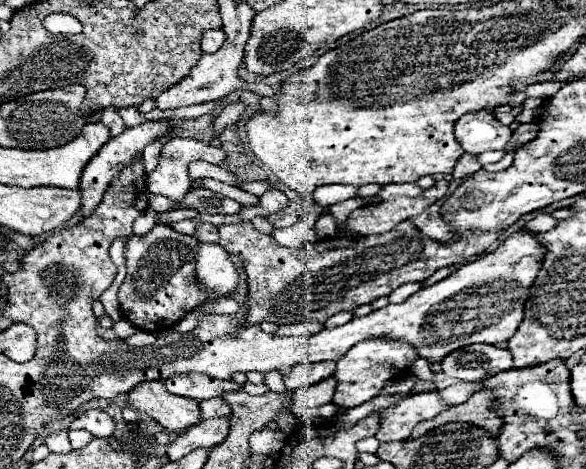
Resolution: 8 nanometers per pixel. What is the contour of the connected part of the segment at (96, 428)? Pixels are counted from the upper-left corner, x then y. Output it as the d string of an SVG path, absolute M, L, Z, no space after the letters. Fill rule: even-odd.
M88 410L84 416L74 418L74 422L70 424L72 430L76 428L86 428L88 432L92 432L94 436L112 436L114 432L114 420L104 412L104 410Z

